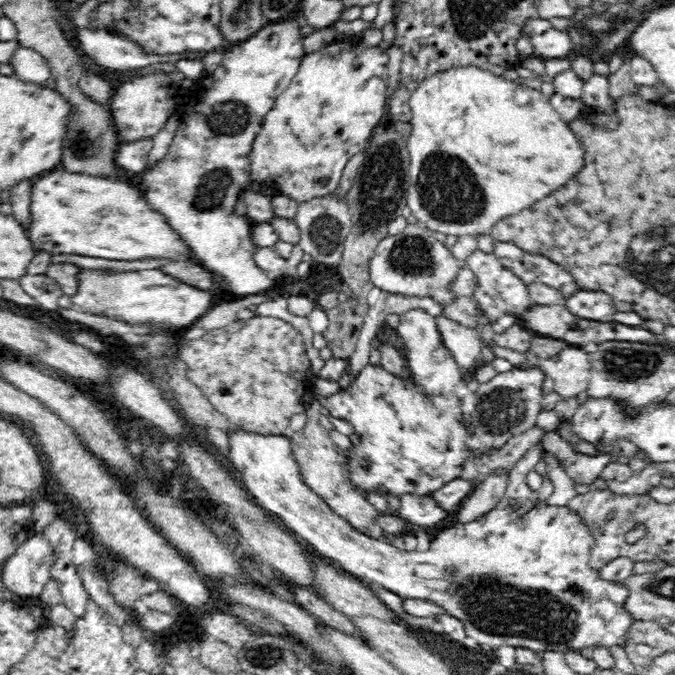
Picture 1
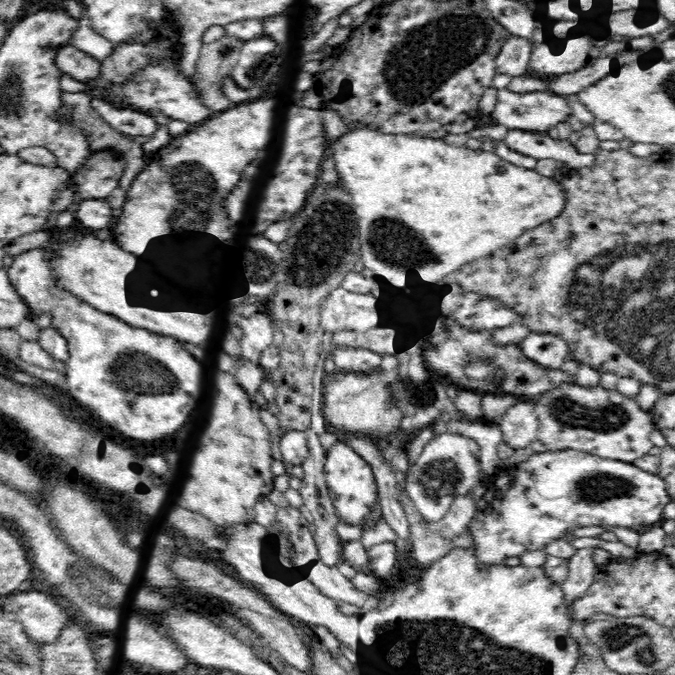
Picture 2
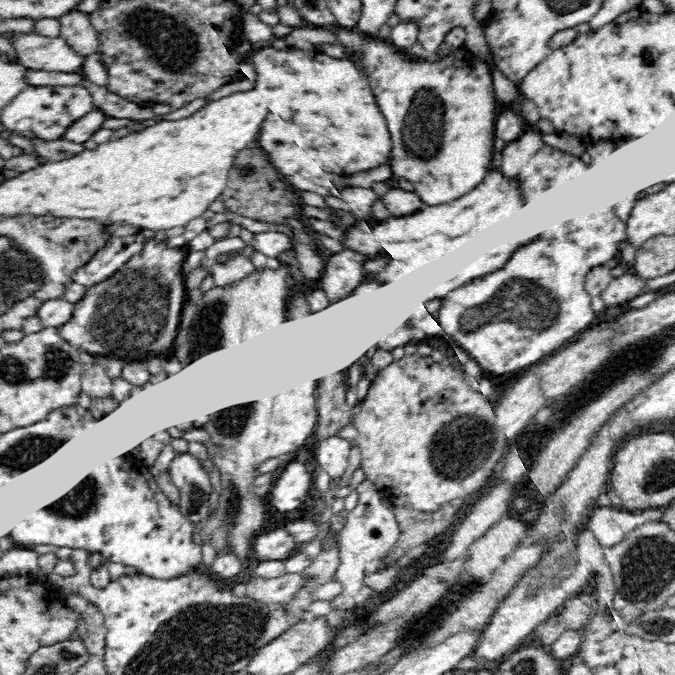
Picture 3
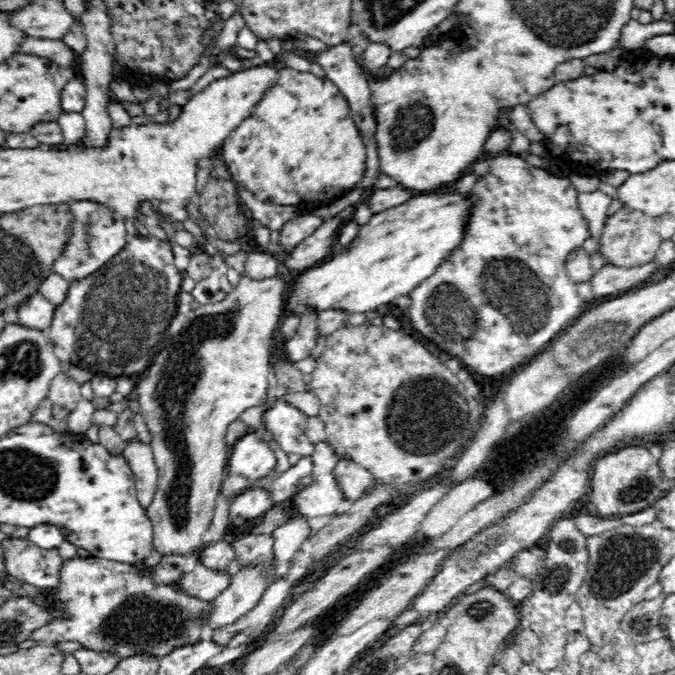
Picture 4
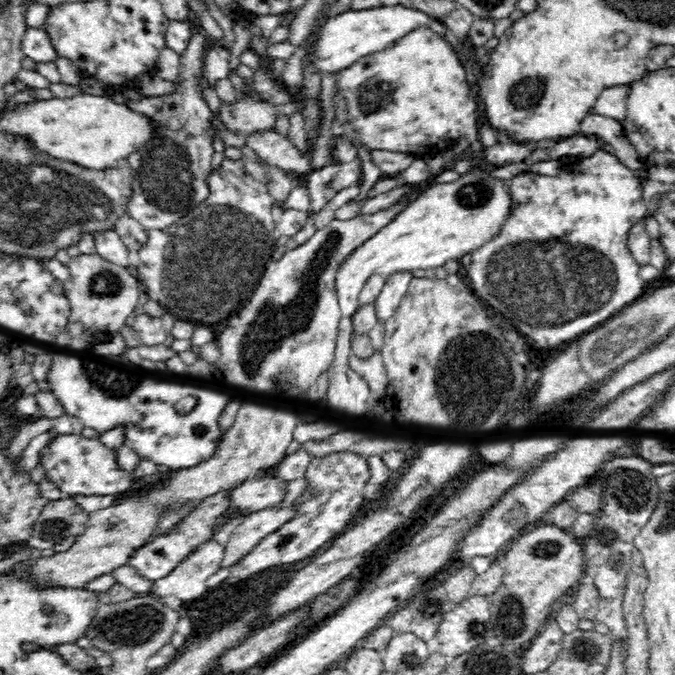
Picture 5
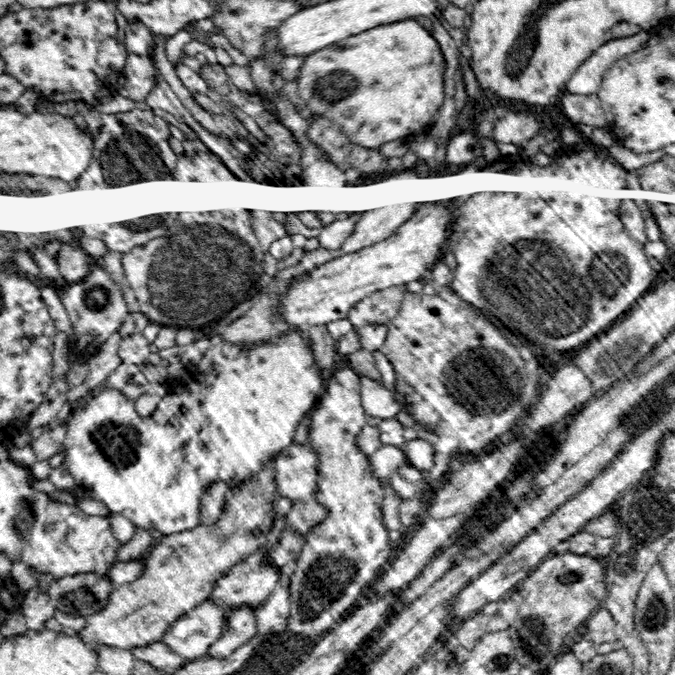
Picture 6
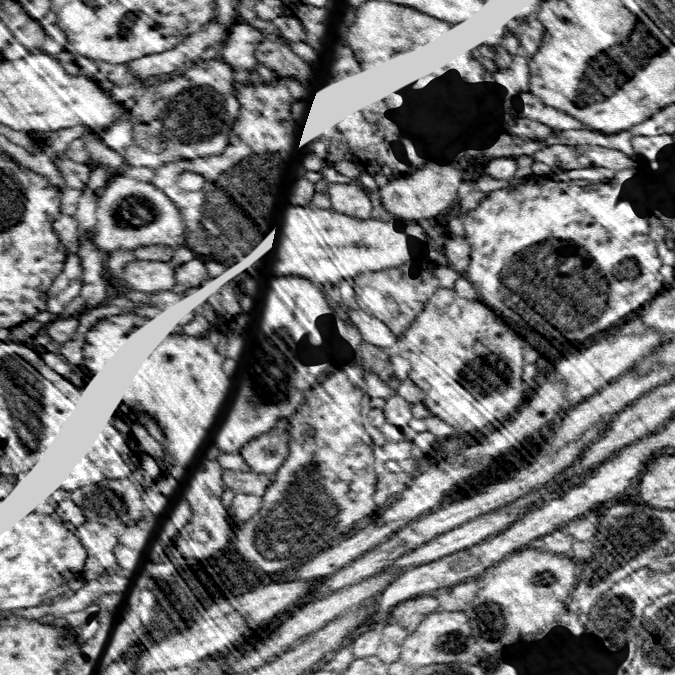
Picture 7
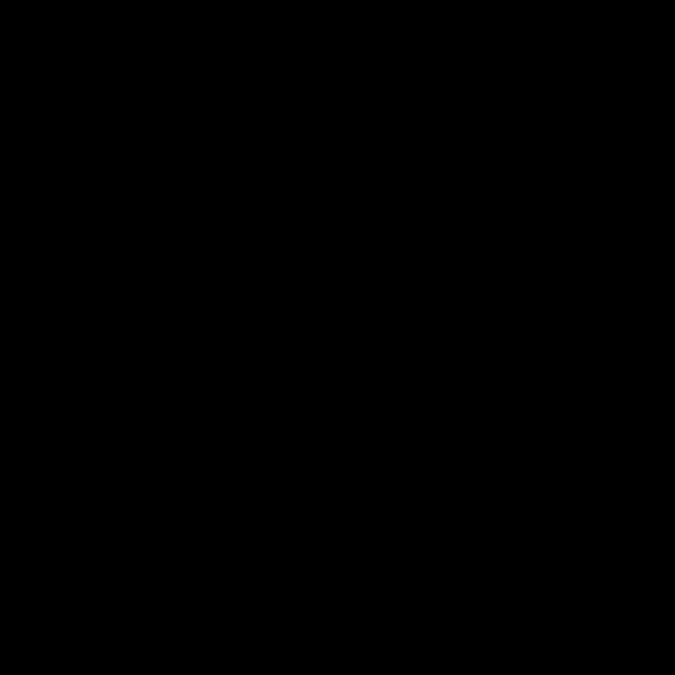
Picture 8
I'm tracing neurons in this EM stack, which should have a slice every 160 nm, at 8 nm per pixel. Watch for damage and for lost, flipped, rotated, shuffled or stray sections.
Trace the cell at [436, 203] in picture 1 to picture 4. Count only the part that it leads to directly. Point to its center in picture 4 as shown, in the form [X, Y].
[159, 162]

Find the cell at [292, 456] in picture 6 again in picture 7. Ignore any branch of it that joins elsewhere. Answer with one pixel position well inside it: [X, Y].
[265, 455]

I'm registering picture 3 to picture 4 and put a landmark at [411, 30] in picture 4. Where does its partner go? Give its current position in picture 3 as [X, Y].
[430, 26]

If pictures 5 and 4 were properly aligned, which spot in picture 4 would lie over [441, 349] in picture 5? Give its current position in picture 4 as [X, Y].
[386, 394]

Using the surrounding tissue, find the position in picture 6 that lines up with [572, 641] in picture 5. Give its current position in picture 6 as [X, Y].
[591, 660]

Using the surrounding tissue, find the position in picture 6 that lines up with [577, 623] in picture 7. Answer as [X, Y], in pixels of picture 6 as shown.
[619, 610]

